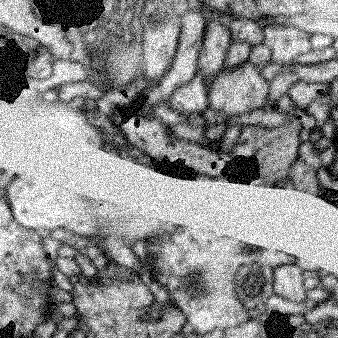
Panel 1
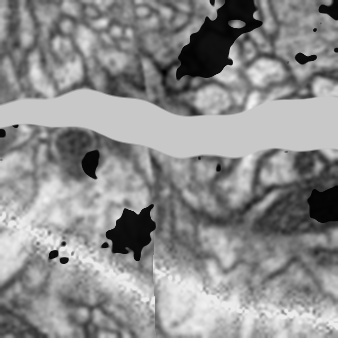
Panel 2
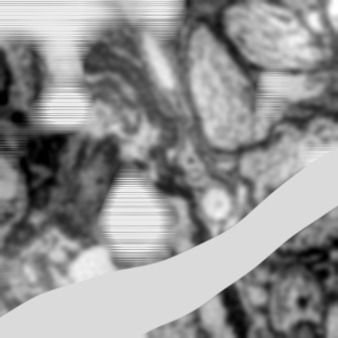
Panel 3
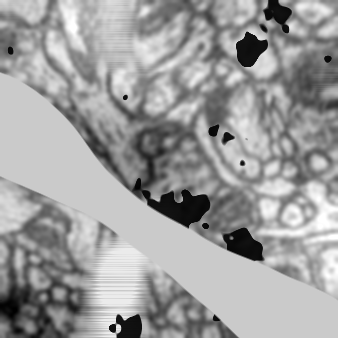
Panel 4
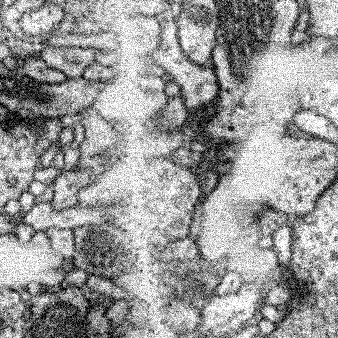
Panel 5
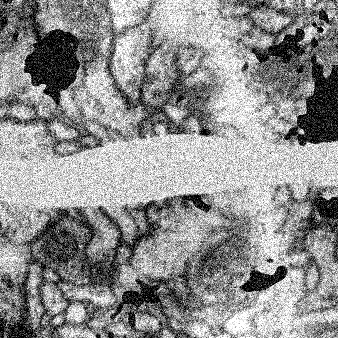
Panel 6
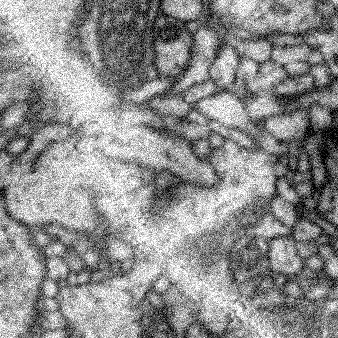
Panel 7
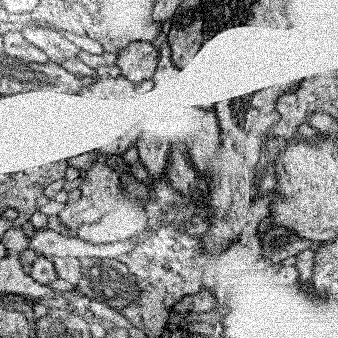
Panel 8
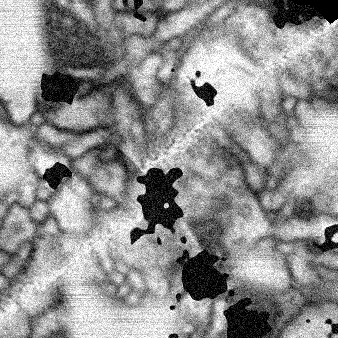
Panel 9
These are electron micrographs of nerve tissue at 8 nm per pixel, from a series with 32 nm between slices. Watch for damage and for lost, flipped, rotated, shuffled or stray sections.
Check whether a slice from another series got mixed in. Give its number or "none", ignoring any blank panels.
3

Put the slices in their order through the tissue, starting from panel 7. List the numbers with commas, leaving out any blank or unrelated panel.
7, 1, 9, 2, 5, 8, 4, 6

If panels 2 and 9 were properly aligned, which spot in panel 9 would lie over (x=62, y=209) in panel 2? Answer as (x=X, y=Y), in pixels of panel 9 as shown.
(x=248, y=211)

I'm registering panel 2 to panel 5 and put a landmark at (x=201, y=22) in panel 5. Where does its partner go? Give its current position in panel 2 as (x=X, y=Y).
(x=298, y=169)

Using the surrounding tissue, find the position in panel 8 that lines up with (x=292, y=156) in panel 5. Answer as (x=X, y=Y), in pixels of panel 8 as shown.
(x=308, y=177)

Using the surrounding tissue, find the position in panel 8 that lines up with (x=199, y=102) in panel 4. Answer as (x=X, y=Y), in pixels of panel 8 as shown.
(x=154, y=192)

